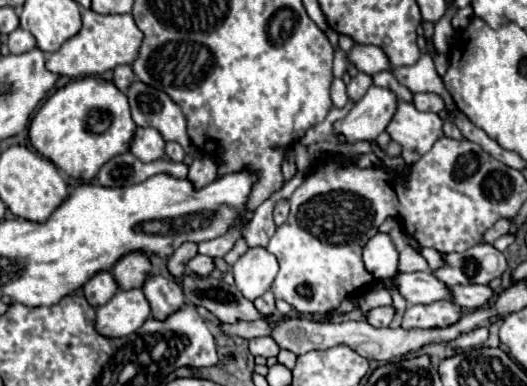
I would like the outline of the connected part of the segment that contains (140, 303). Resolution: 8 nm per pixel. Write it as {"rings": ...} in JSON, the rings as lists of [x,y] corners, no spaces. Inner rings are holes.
{"rings":[[[139,288],[119,290],[107,304],[97,308],[97,330],[109,338],[135,332],[151,316],[151,306]]]}

